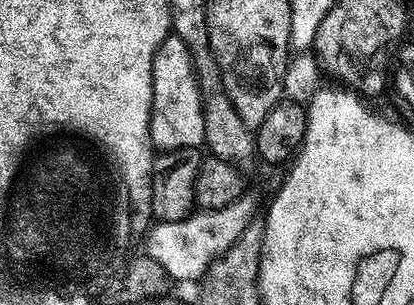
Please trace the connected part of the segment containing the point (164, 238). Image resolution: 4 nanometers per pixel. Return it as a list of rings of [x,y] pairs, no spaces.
[[[233,205],[231,207],[224,207],[220,211],[200,209],[189,215],[186,219],[153,222],[146,234],[146,241],[148,241],[146,255],[158,262],[159,265],[162,265],[162,269],[169,274],[172,281],[181,279],[182,282],[188,283],[191,279],[203,280],[208,274],[209,267],[220,256],[225,255],[240,237],[242,222],[240,223],[240,211],[238,208],[239,206]]]

